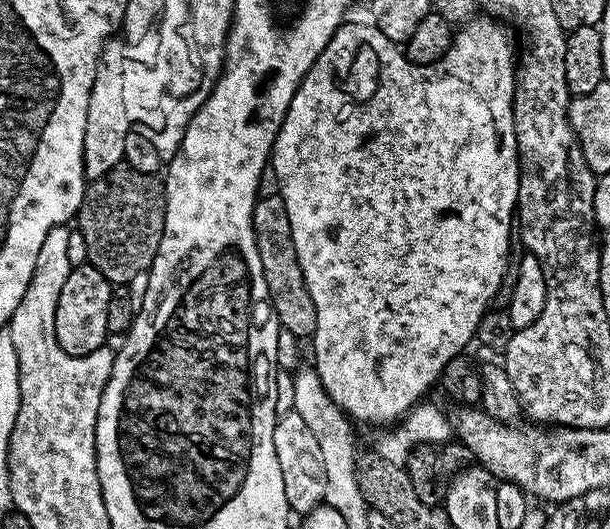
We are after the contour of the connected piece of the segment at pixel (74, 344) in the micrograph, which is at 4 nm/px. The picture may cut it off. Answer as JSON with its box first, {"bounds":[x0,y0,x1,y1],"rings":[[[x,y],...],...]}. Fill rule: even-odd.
{"bounds":[55,265,113,357],"rings":[[[94,265],[73,266],[55,307],[55,339],[59,339],[59,347],[63,347],[67,355],[86,357],[102,348],[100,345],[110,336],[107,331],[107,303],[111,303],[113,288]]]}

